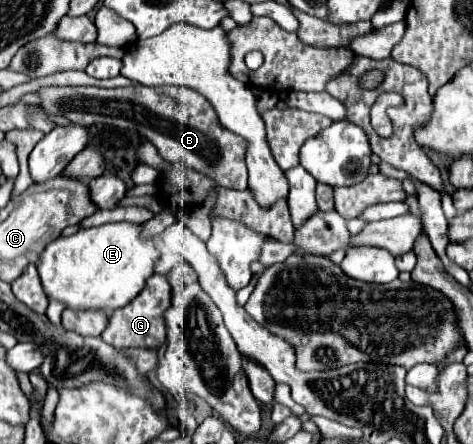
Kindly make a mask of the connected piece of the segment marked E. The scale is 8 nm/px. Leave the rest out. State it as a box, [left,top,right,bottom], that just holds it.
[38,223,160,309]

